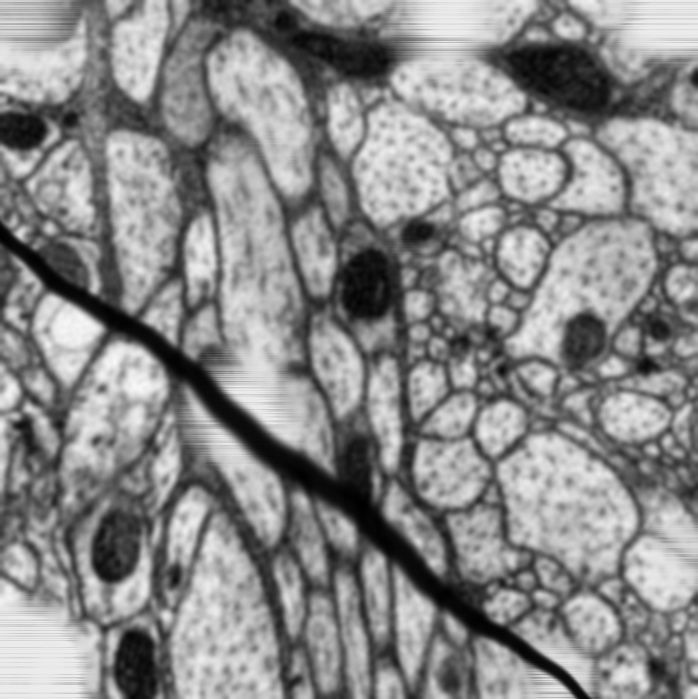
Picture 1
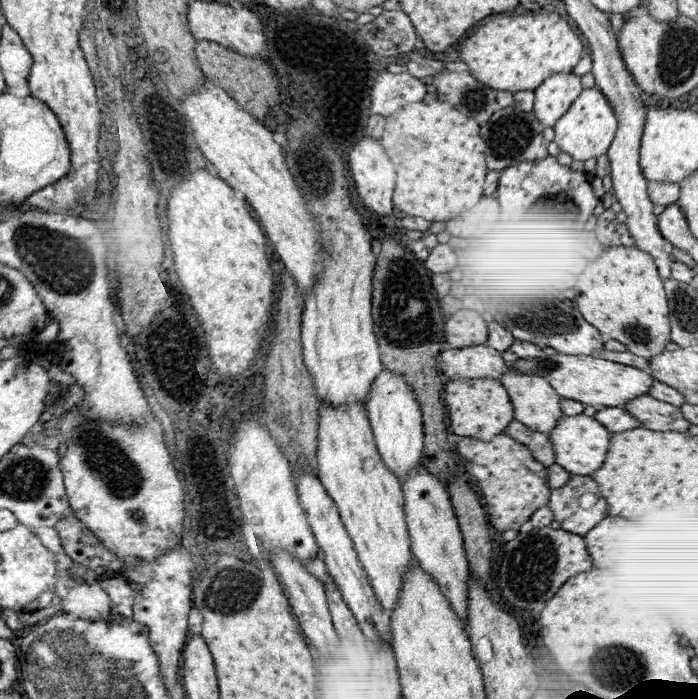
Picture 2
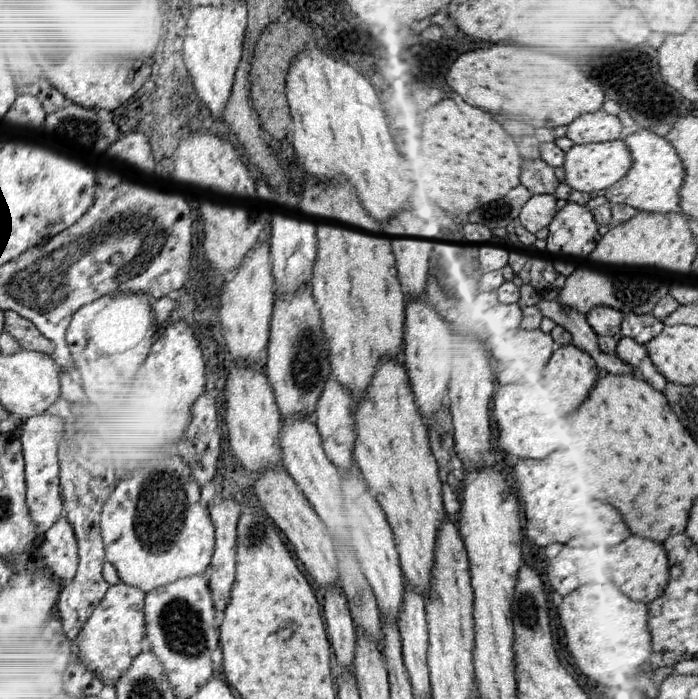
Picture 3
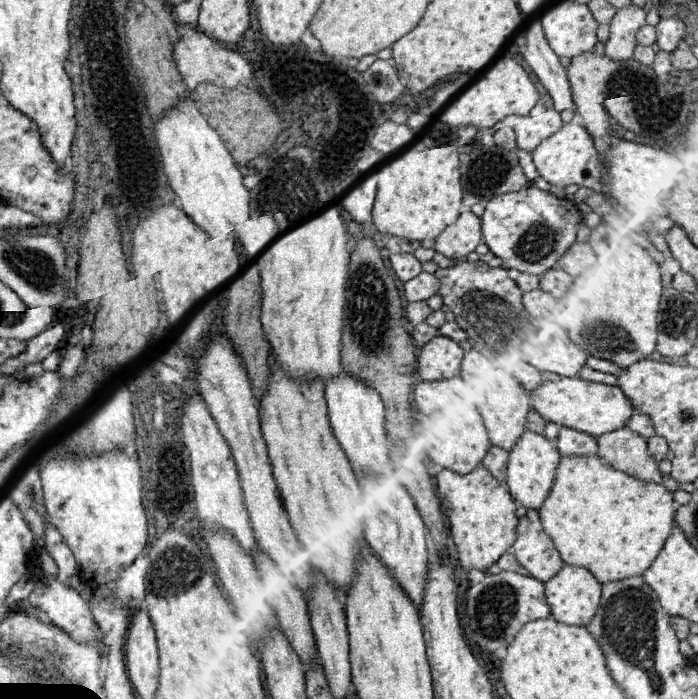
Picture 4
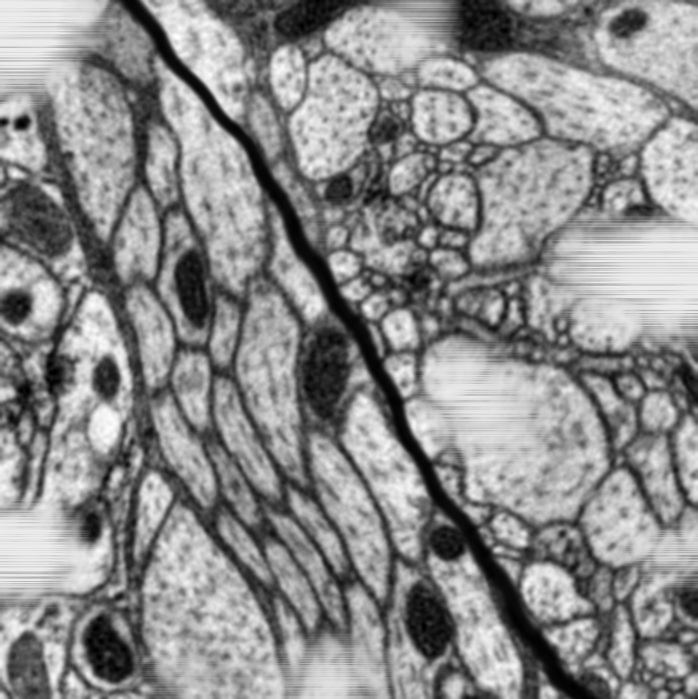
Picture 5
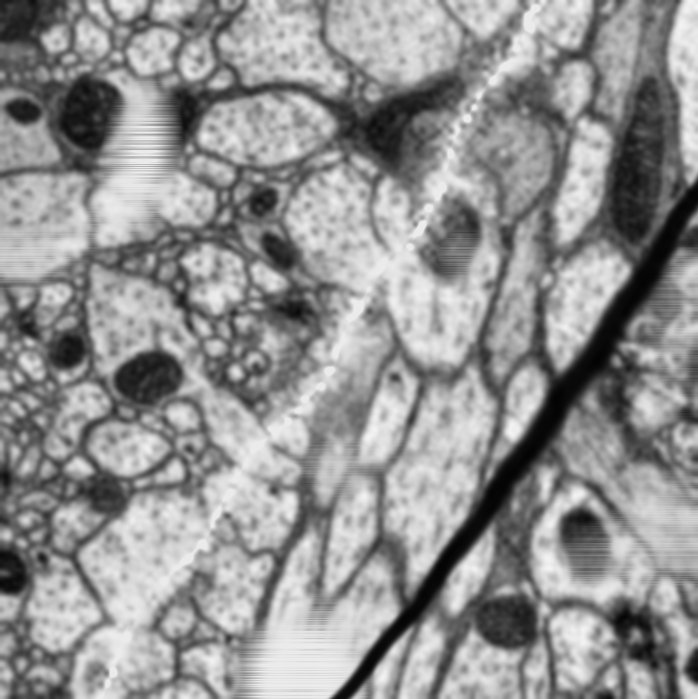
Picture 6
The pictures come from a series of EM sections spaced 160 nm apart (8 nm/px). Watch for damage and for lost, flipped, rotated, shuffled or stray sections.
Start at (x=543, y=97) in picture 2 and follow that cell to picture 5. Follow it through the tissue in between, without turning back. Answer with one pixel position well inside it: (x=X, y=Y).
(x=442, y=73)

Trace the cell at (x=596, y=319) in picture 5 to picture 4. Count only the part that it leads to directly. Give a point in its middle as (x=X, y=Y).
(x=590, y=408)

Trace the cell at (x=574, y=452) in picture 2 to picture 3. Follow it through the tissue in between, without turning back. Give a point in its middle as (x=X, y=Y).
(x=571, y=372)

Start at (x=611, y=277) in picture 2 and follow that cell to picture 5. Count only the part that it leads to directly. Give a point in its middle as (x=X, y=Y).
(x=532, y=191)

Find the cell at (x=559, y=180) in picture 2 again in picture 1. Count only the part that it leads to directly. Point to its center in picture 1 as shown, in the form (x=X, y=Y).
(x=522, y=254)

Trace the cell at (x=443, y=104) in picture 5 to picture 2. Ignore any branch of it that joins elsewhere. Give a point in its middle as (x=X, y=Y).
(x=588, y=128)

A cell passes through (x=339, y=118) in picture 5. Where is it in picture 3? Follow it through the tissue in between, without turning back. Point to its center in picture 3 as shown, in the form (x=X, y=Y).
(x=473, y=158)

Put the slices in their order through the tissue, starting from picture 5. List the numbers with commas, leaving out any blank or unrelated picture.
5, 1, 3, 6, 4, 2

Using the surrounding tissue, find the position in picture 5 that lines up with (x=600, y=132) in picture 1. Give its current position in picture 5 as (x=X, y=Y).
(x=513, y=75)

